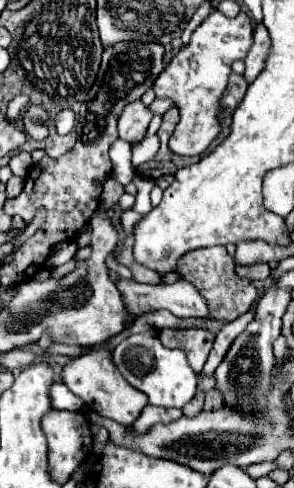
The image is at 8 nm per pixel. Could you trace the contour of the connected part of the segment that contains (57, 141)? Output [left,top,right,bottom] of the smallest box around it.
[24,132,76,158]

